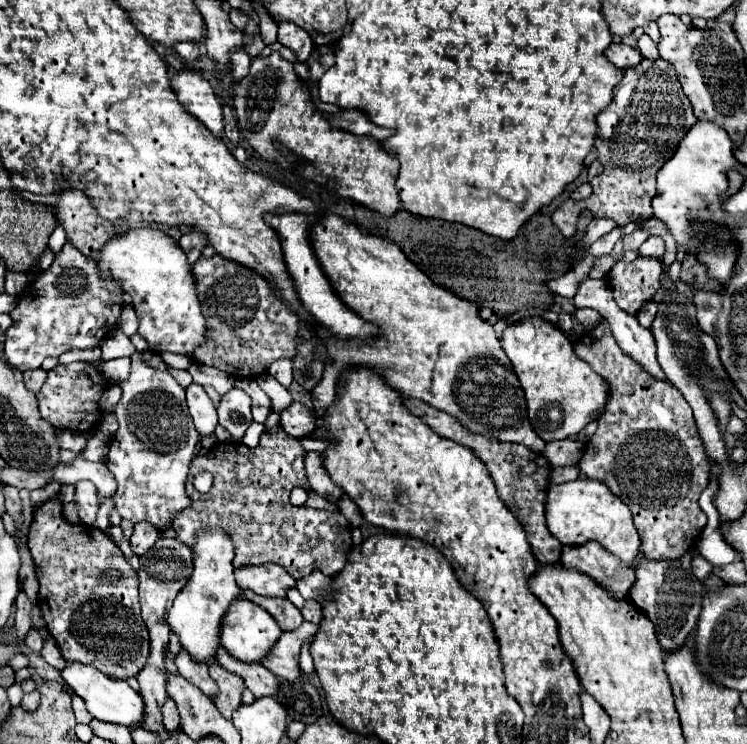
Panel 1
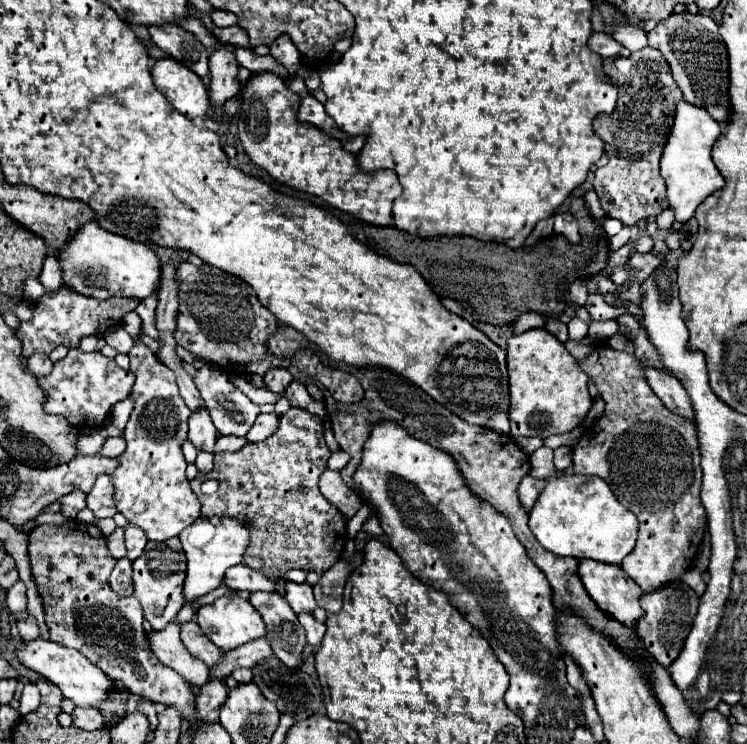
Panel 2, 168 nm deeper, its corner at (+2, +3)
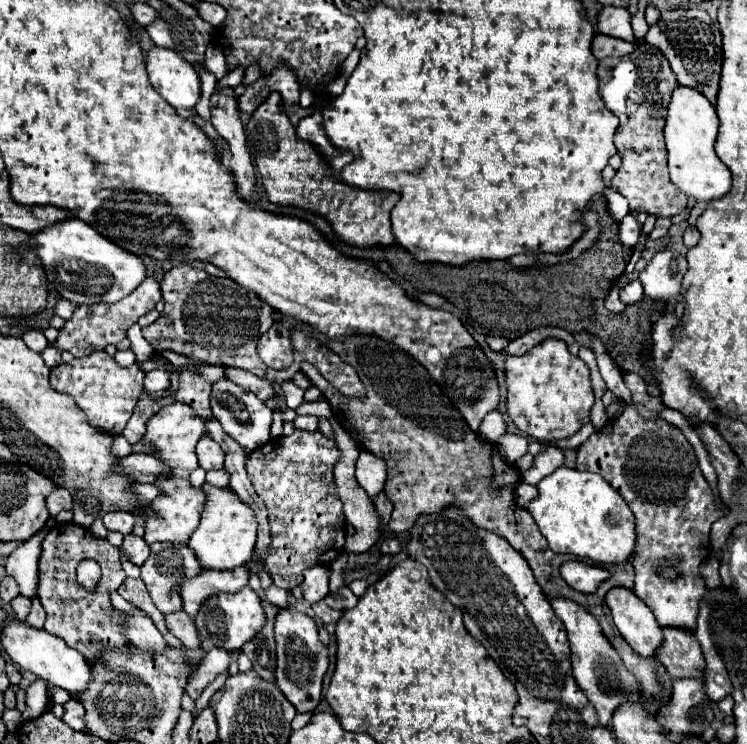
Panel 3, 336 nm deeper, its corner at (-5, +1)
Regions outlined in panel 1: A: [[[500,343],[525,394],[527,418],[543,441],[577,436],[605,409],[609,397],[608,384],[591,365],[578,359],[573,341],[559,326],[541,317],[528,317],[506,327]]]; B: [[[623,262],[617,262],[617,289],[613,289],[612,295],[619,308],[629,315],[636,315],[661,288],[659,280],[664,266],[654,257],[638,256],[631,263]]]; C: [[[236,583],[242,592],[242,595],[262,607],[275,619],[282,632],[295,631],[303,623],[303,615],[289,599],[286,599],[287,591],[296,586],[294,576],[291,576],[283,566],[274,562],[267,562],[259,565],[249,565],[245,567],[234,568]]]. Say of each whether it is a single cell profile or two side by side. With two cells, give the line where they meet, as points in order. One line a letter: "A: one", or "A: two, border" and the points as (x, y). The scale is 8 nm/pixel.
A: one
B: one
C: two, border (241, 591), (249, 589), (263, 596), (285, 598)

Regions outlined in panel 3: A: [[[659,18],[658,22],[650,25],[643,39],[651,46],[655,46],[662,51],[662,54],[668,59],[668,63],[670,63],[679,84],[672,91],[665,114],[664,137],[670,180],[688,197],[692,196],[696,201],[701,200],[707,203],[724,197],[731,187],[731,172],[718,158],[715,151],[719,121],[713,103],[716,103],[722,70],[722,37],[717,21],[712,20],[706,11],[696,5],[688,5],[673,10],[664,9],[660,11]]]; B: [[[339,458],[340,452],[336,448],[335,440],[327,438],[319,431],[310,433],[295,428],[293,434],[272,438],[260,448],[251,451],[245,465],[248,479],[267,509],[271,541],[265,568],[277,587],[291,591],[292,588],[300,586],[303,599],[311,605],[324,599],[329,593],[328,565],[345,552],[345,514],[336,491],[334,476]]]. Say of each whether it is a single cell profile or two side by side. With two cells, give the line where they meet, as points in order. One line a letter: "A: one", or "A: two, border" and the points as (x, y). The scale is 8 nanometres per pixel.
A: two, border (679, 85), (687, 85), (697, 89), (712, 103)
B: two, border (327, 565), (315, 562), (306, 567), (302, 571), (300, 586)

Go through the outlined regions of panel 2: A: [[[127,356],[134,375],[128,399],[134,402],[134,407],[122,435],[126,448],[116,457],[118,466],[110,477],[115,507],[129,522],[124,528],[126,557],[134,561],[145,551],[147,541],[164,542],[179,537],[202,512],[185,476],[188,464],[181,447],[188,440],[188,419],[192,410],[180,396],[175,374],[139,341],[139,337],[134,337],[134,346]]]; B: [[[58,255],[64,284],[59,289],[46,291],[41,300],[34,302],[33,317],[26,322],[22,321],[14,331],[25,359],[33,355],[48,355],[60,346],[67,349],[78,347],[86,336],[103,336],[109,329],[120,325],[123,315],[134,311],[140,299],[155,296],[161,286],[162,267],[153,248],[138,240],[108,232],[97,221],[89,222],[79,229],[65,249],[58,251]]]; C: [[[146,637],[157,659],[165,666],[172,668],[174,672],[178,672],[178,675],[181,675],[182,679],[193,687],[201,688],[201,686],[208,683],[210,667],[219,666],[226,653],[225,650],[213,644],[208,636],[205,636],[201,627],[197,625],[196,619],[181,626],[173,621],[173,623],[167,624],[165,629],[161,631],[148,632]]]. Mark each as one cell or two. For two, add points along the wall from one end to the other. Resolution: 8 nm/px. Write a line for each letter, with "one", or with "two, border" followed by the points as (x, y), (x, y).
A: two, border (128, 524), (134, 523), (140, 527), (148, 540)
B: two, border (64, 283), (82, 294), (91, 295), (99, 299), (113, 295), (133, 296), (139, 299)
C: two, border (180, 626), (179, 634), (182, 643), (209, 667)

